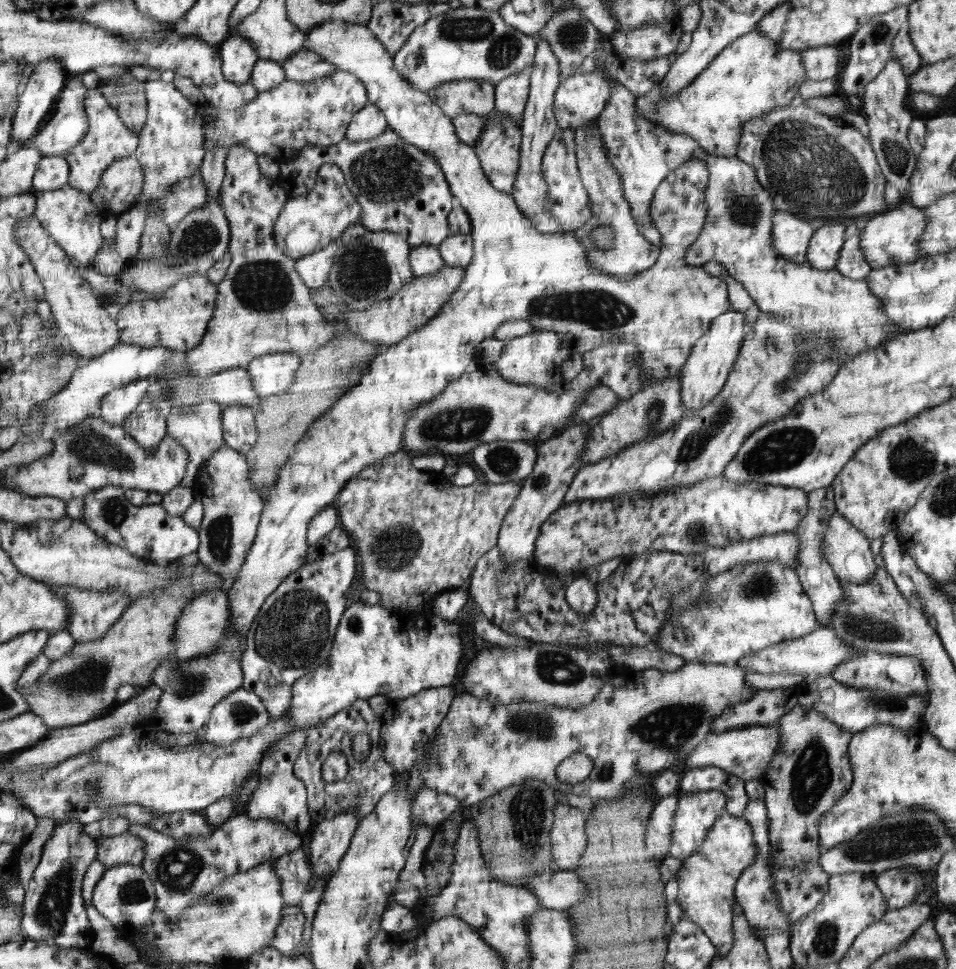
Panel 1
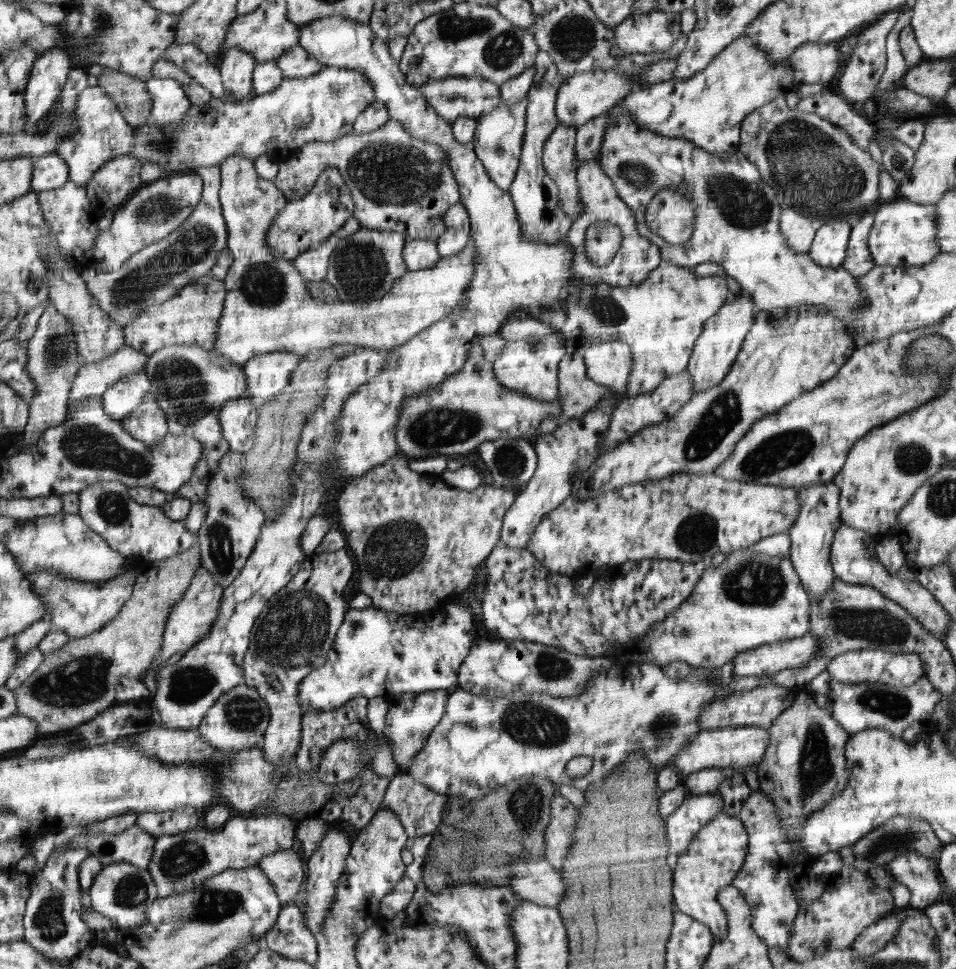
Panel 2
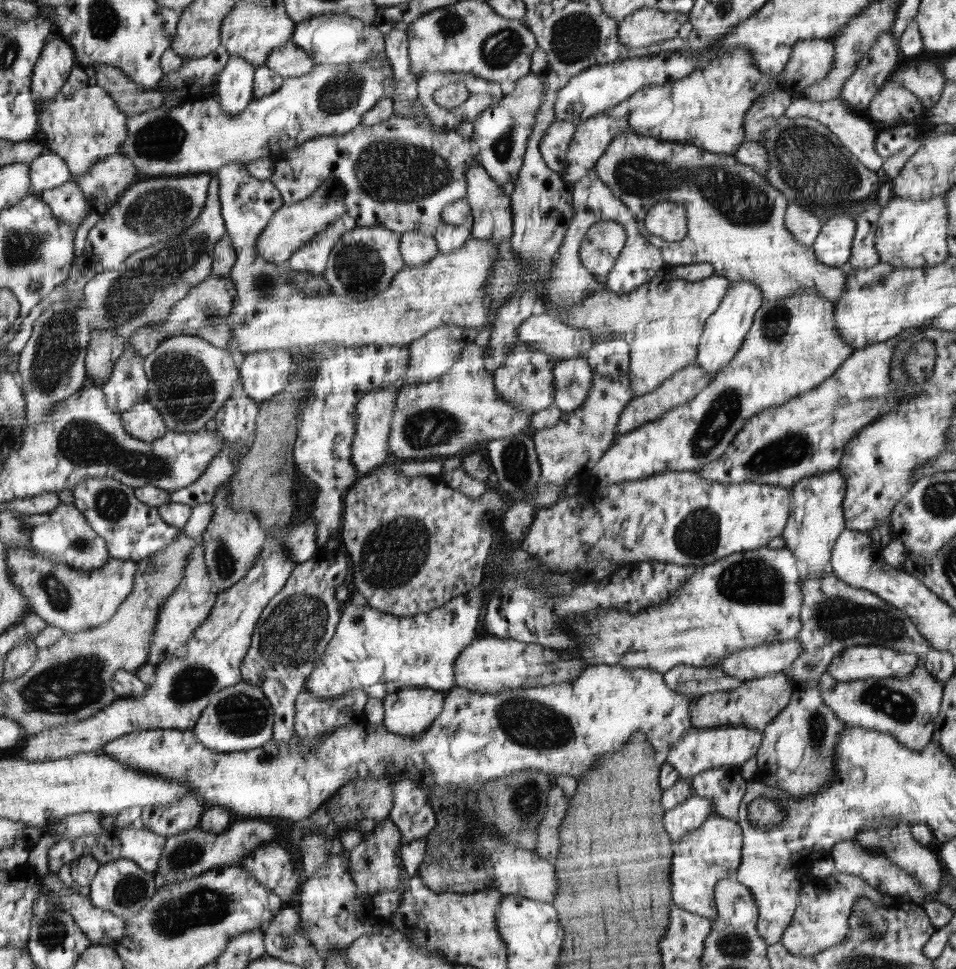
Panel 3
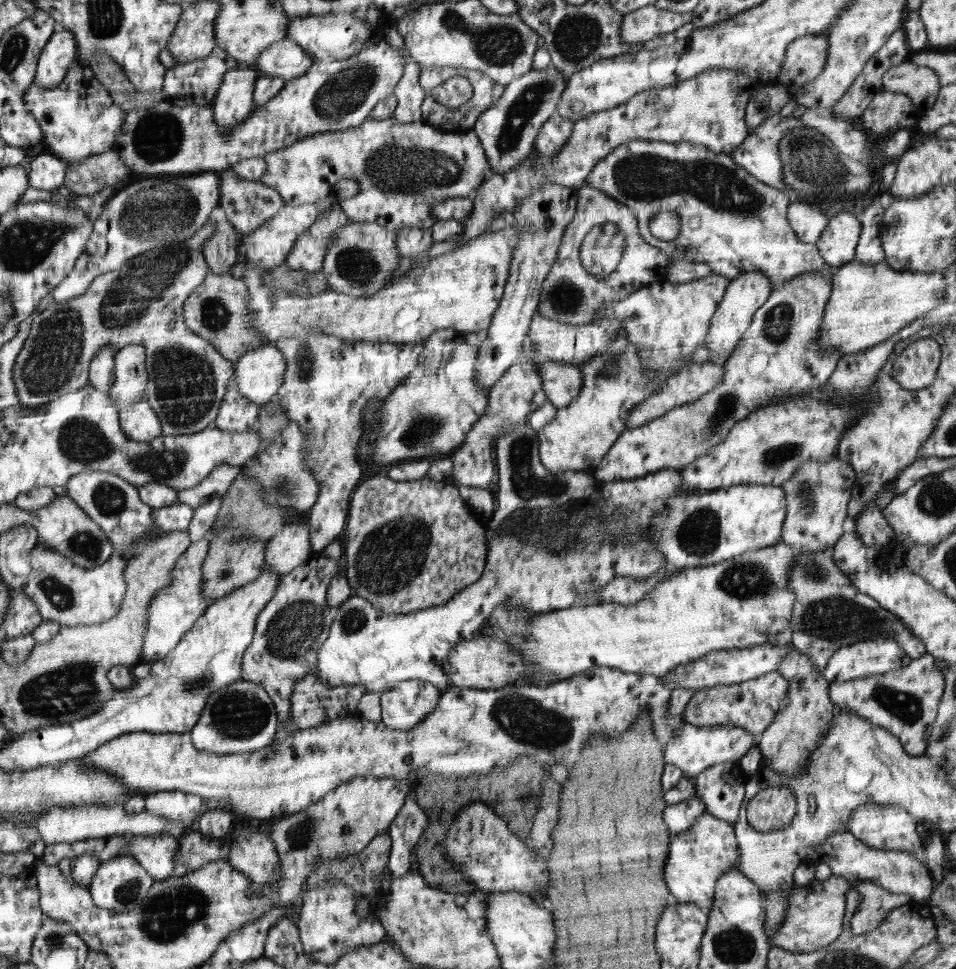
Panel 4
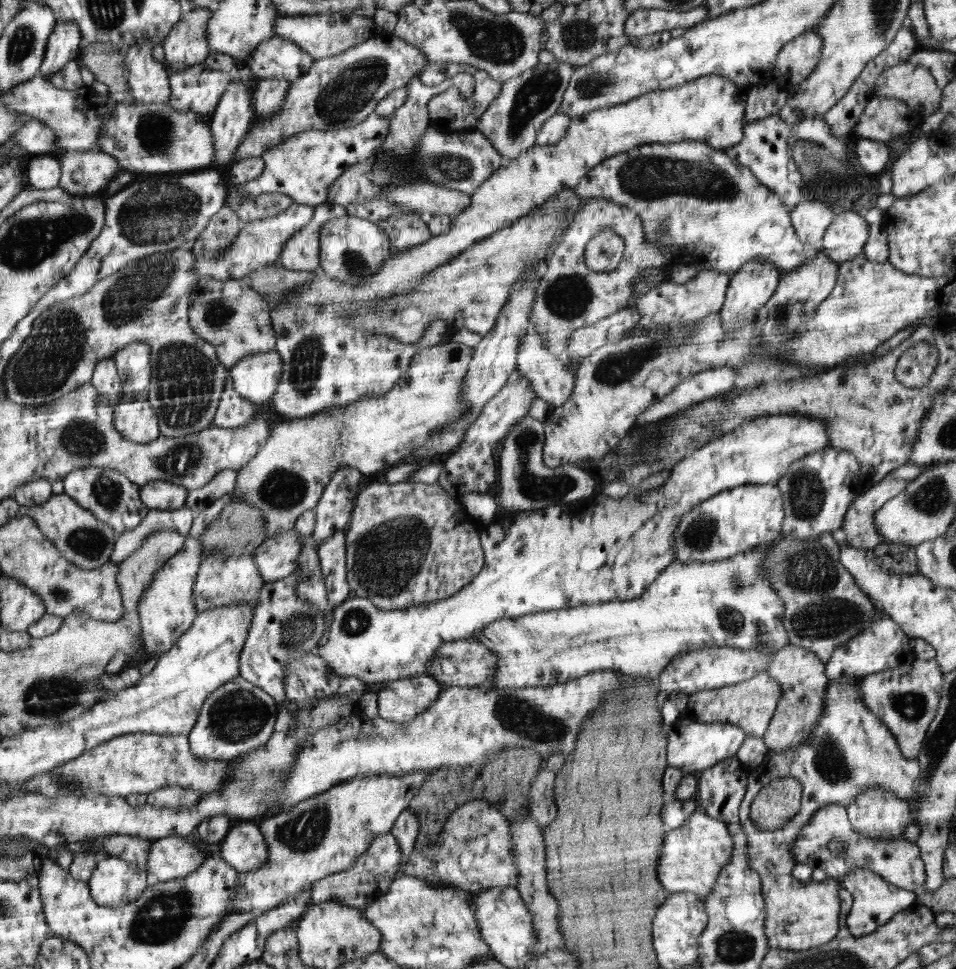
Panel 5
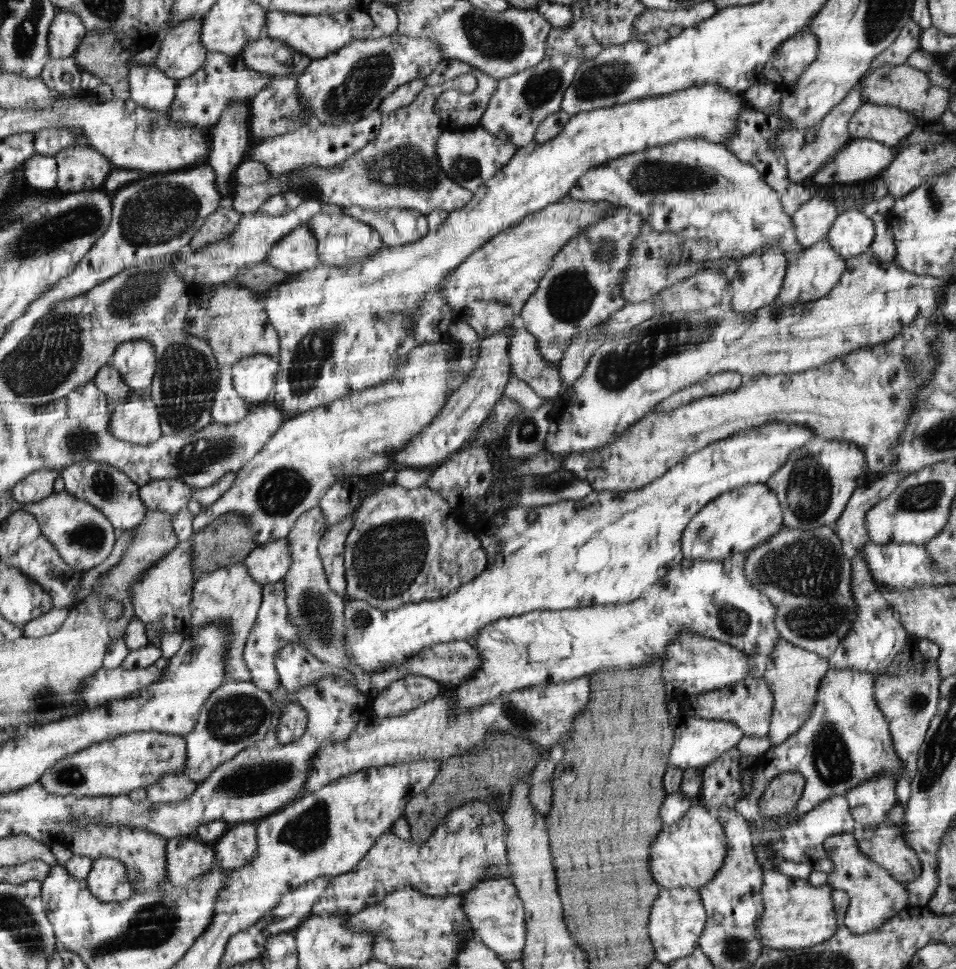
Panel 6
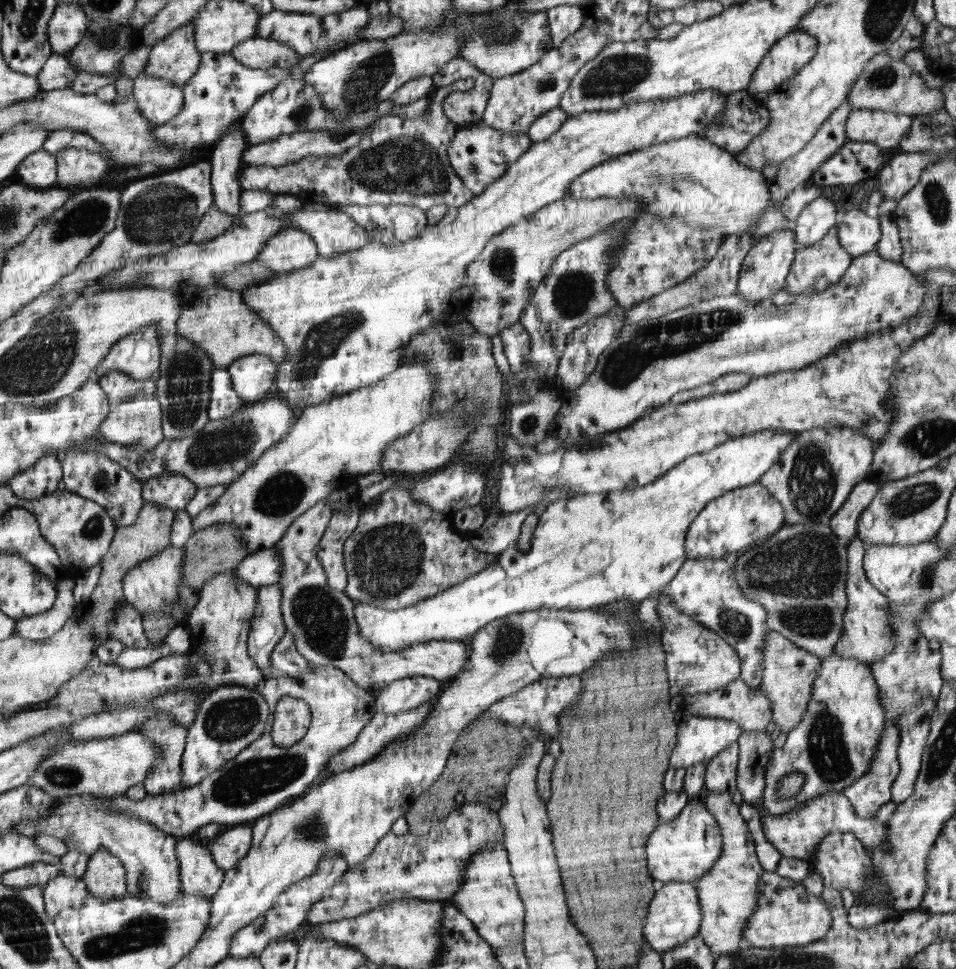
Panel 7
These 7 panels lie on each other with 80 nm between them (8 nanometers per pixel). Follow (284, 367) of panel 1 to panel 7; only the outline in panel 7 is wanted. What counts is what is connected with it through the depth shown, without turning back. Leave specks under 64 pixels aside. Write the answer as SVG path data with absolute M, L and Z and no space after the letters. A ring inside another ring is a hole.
M252 354L240 358L227 370L244 404L262 400L274 386L276 366L272 359L264 355Z

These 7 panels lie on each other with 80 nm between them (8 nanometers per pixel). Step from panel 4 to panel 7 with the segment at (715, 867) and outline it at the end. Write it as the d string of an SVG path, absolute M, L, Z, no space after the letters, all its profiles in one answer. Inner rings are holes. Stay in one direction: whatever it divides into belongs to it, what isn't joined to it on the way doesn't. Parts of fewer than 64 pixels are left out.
M693 801L673 820L660 819L656 831L648 836L646 843L647 870L654 881L662 884L672 882L692 883L700 881L712 870L723 853L723 835L715 815L704 802Z

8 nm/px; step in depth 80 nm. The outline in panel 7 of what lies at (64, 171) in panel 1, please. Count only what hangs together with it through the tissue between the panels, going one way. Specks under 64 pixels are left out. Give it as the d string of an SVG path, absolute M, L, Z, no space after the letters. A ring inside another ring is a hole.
M42 148L20 163L15 174L28 187L48 189L57 185L58 160Z

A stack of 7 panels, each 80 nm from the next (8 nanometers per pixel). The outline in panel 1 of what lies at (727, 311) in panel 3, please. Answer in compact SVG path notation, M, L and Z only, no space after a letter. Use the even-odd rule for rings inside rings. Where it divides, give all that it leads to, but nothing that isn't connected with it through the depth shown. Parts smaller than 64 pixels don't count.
M735 308L716 317L706 334L696 341L695 349L686 365L682 368L680 378L682 382L682 407L686 410L699 410L714 401L720 394L734 369L736 358L742 349L744 325L747 324L746 314Z

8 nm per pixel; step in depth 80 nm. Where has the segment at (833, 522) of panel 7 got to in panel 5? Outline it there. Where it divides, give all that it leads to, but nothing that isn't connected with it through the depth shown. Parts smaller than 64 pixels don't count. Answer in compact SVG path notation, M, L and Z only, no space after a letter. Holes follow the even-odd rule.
M906 463L896 470L893 470L890 474L887 474L867 492L859 491L854 501L850 504L842 525L842 529L846 534L847 544L857 549L874 549L879 544L882 546L885 540L876 528L874 518L876 511L880 510L880 507L890 498L894 498L894 496L902 493L910 482L916 480L920 474L926 472L928 469L929 465L918 466L912 463Z

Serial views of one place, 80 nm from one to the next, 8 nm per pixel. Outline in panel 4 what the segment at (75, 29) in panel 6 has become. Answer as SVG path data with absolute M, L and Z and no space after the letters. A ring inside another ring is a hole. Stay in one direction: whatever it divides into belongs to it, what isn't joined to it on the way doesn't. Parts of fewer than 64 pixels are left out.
M57 27L39 58L35 82L56 88L64 80L72 62L78 60L78 52L74 32Z

